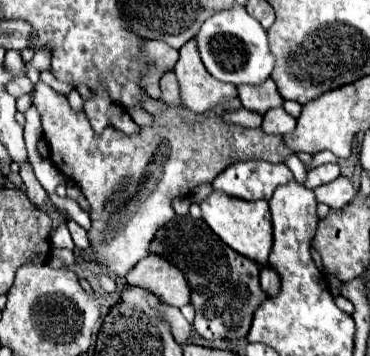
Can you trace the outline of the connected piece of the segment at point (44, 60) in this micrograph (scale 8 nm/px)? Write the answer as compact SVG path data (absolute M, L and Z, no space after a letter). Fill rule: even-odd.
M38 49L34 59L30 61L32 67L36 67L38 71L44 71L44 69L50 69L50 63L52 63L52 51L50 49Z

